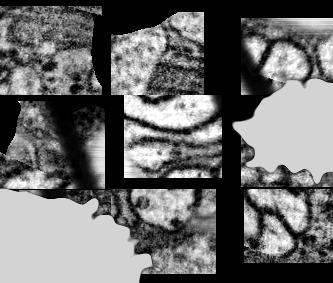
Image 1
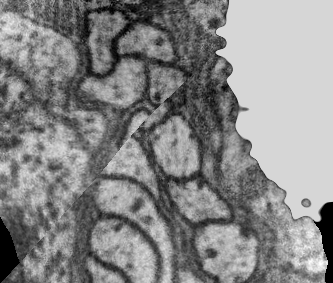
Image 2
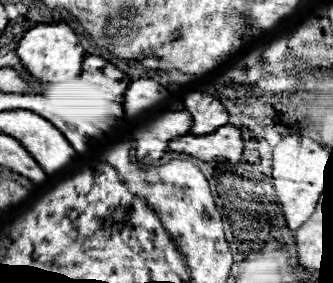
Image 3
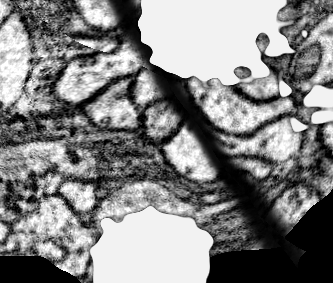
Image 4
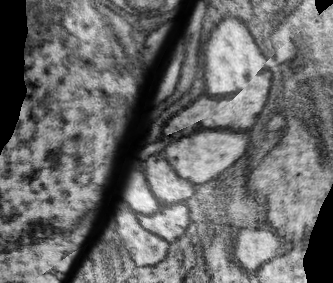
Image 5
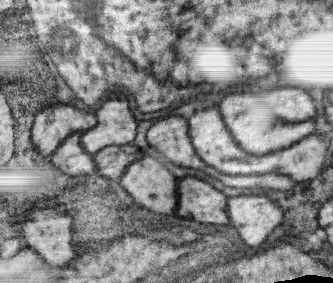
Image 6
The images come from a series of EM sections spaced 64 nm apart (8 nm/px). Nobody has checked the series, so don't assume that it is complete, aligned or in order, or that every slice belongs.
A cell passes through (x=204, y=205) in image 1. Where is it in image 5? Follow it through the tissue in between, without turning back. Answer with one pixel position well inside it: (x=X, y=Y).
(x=242, y=101)

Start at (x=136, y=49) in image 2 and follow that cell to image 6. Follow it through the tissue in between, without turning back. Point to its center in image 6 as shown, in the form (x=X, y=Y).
(x=70, y=157)

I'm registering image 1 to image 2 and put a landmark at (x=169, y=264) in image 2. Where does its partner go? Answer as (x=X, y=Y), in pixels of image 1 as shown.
(x=179, y=143)

